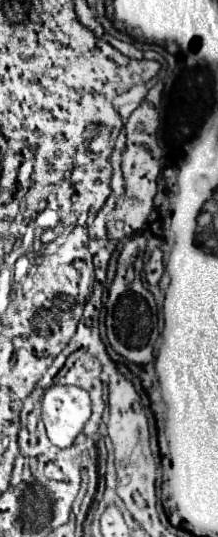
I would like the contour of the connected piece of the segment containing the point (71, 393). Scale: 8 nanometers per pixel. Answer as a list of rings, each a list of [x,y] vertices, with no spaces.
[[[75,385],[49,387],[43,399],[47,437],[57,447],[69,447],[91,415],[89,393]]]

